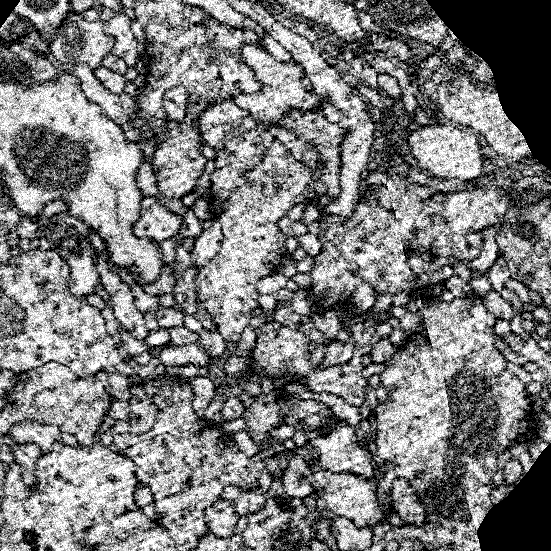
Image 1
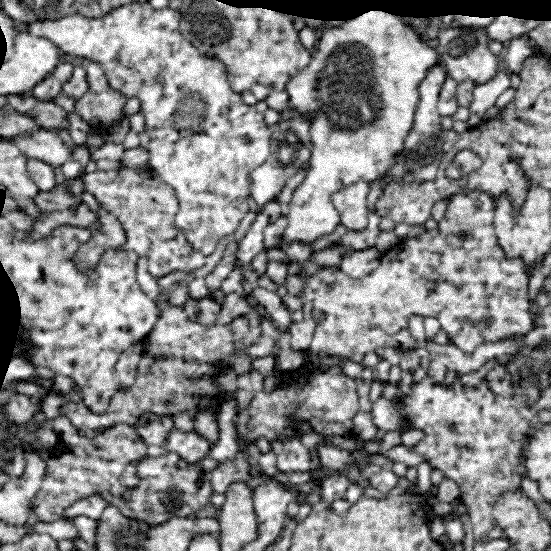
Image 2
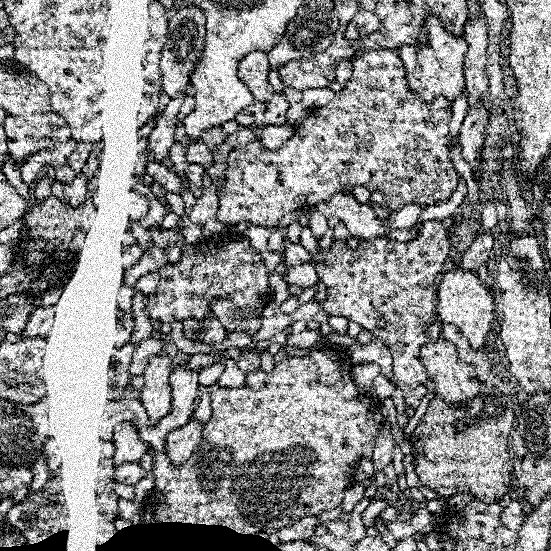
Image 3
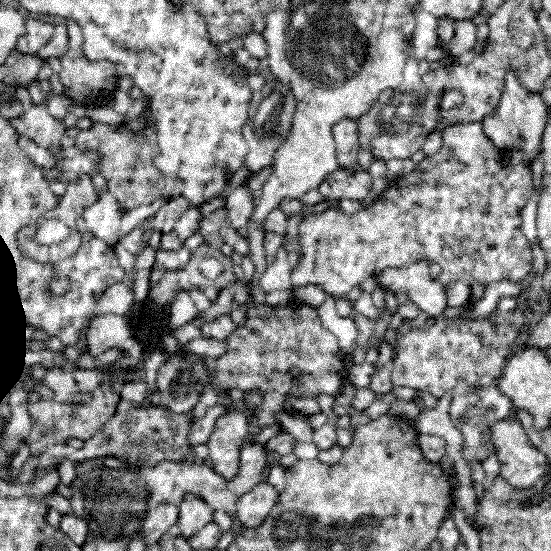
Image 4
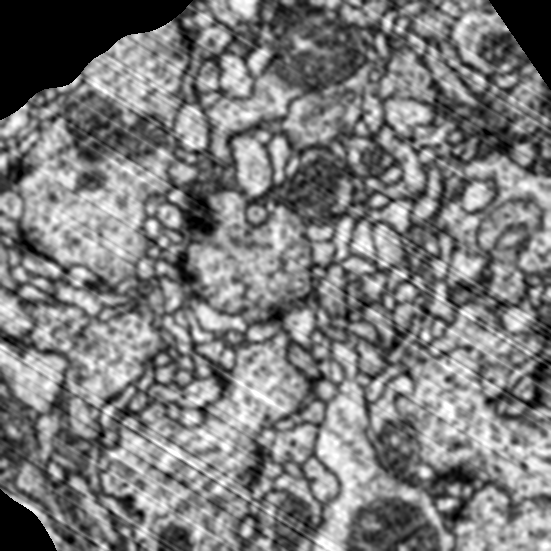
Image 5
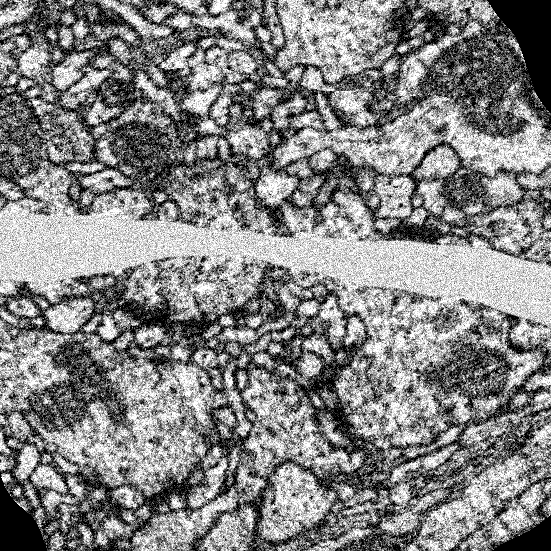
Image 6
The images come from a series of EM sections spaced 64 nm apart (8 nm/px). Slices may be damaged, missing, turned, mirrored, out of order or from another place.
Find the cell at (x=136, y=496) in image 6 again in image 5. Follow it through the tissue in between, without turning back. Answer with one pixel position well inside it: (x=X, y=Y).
(x=9, y=205)

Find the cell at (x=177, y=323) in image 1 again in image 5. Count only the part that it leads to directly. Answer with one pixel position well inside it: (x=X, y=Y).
(x=331, y=370)

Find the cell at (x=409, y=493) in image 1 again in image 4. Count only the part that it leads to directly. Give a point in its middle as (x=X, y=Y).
(x=254, y=507)

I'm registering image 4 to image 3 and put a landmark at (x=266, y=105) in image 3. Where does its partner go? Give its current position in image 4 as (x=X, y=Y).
(x=349, y=176)

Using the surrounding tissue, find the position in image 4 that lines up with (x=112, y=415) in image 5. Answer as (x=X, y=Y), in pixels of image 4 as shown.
(x=483, y=308)

